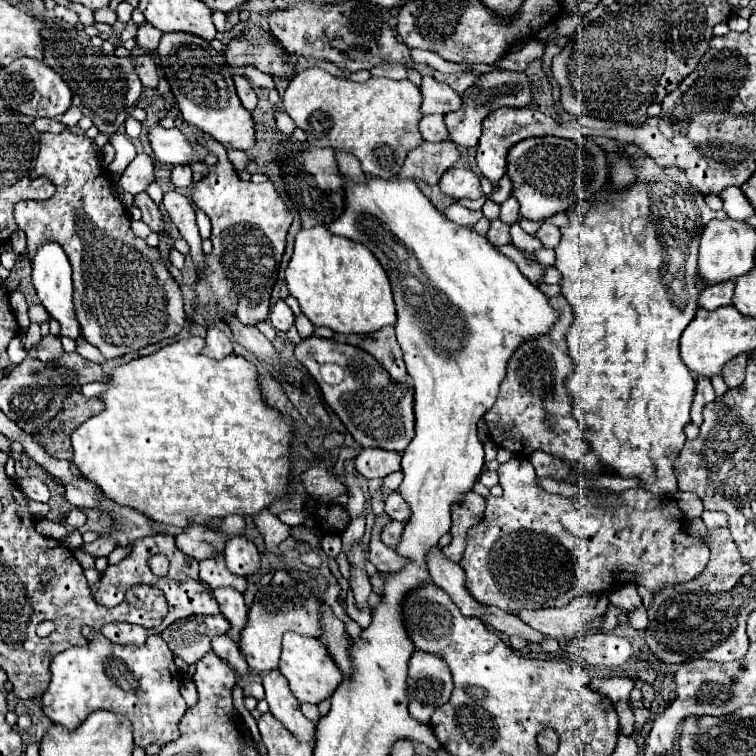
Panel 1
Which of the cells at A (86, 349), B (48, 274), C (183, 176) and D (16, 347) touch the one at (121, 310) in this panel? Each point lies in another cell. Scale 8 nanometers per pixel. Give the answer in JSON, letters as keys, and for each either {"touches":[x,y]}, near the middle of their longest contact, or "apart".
{"A":{"touches":[95,347]},"B":{"touches":[71,277]},"C":"apart","D":"apart"}

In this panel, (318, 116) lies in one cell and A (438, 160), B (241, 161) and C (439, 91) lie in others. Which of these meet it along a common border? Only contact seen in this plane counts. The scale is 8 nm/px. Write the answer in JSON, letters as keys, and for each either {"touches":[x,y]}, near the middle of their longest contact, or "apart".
{"A":{"touches":[406,157]},"B":"apart","C":{"touches":[422,101]}}

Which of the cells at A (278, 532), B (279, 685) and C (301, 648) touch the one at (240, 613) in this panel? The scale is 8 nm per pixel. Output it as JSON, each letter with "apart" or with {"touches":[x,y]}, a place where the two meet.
{"A":"apart","B":"apart","C":"apart"}

